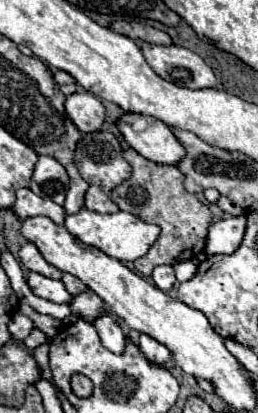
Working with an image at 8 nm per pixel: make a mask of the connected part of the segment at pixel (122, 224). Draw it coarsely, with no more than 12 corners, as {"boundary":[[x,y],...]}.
{"boundary":[[82,208],[64,226],[84,244],[134,262],[158,226],[130,212]]}

